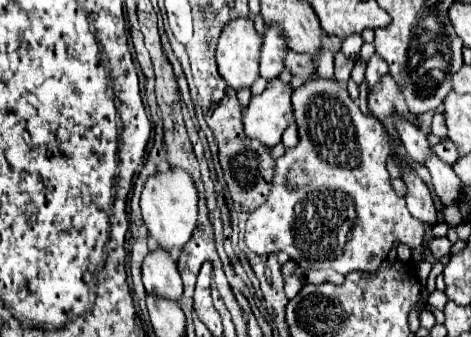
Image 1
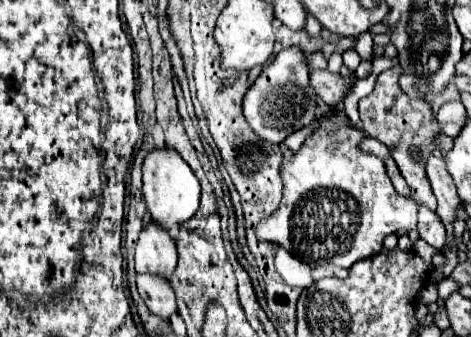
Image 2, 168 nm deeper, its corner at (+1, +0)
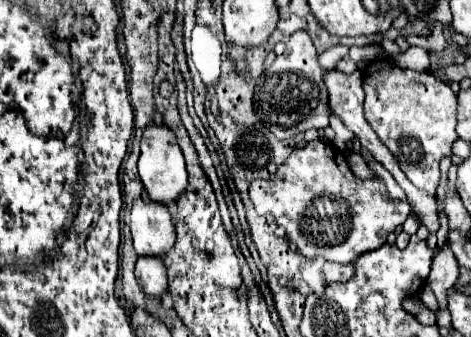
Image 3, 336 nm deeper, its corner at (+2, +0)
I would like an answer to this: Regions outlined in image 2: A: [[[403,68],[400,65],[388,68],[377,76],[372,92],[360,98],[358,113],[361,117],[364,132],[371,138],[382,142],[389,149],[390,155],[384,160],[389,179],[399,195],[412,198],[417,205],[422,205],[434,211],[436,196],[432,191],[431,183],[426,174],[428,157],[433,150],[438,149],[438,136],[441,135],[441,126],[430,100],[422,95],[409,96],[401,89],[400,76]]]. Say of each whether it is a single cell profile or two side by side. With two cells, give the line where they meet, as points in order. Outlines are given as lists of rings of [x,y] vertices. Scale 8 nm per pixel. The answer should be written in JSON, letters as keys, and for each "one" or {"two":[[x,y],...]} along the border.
{"A":{"two":[[391,156],[410,190],[410,196]]}}

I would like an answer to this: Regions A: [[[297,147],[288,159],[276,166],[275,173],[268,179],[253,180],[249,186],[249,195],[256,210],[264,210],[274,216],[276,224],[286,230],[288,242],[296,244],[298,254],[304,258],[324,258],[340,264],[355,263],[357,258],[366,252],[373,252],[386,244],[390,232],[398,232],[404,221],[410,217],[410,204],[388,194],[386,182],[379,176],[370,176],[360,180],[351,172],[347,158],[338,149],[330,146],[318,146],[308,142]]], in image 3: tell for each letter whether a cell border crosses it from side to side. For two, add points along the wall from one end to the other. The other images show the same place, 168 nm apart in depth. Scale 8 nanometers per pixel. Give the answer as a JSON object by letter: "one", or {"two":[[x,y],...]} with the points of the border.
{"A":"one"}

